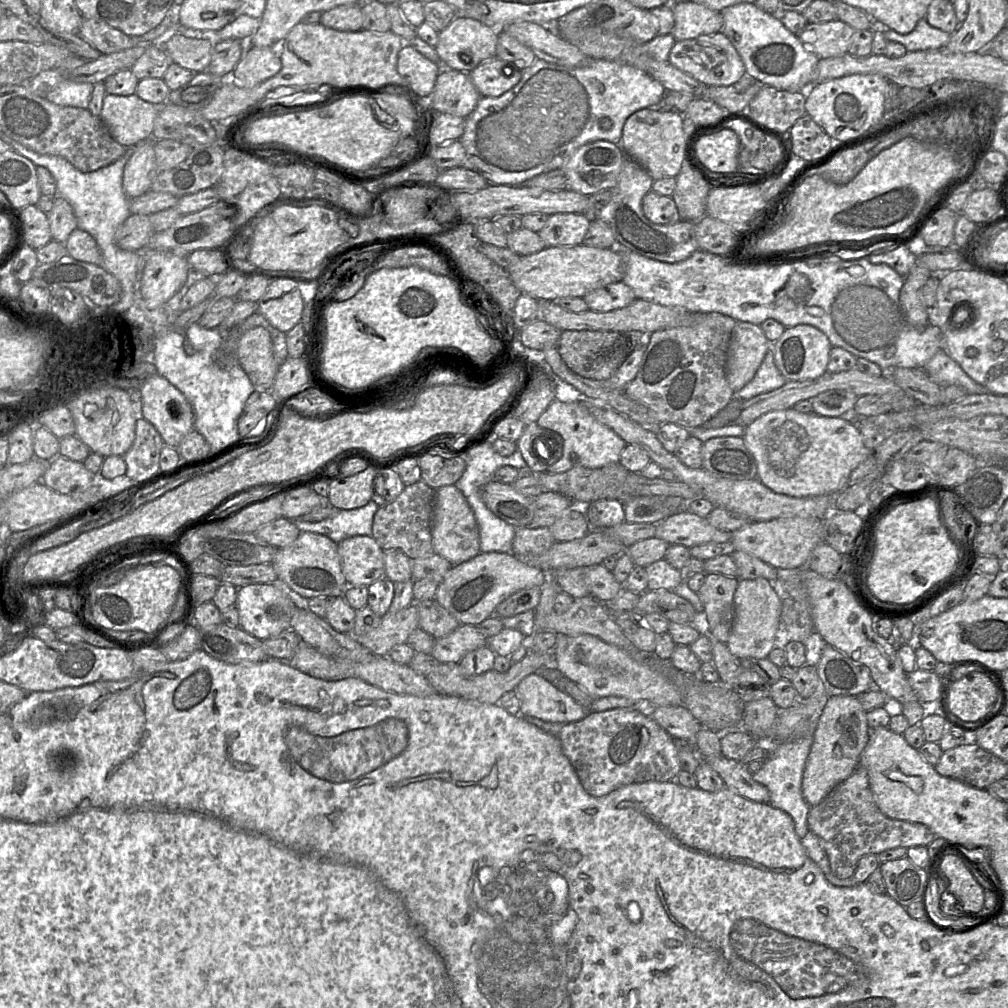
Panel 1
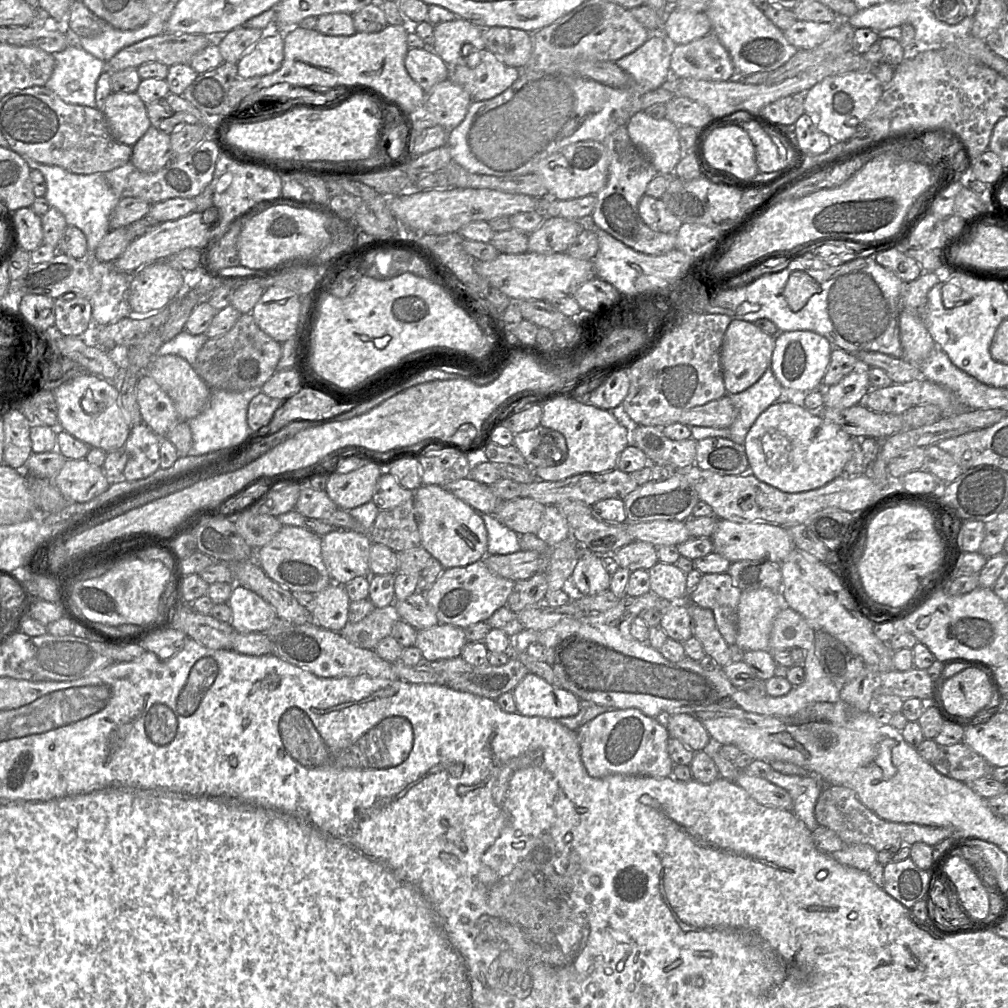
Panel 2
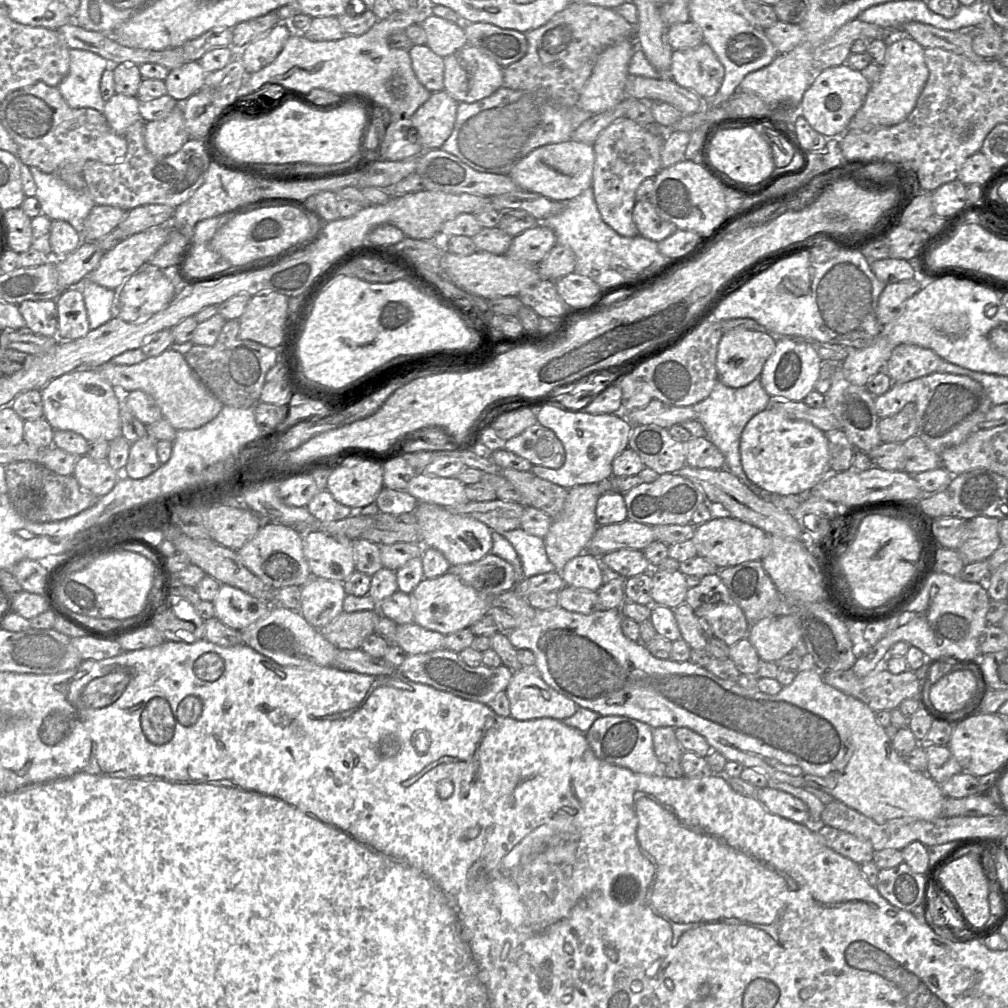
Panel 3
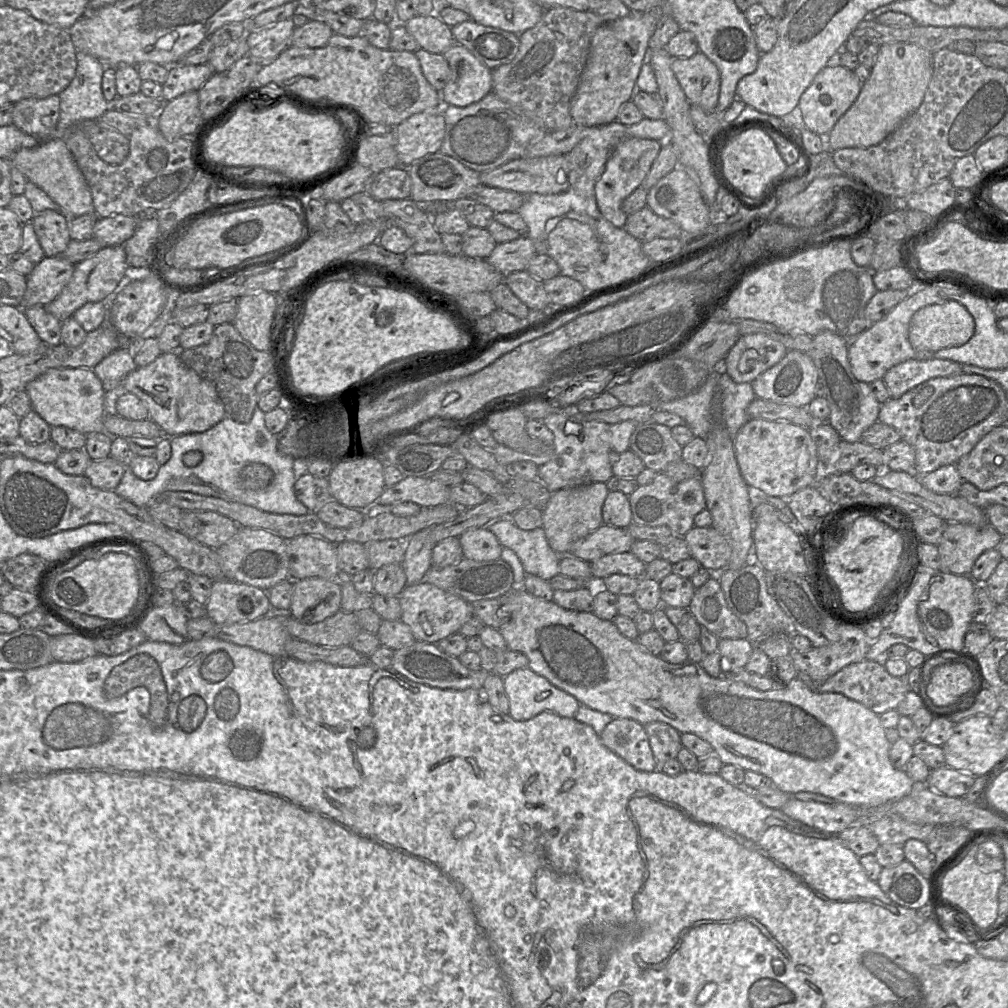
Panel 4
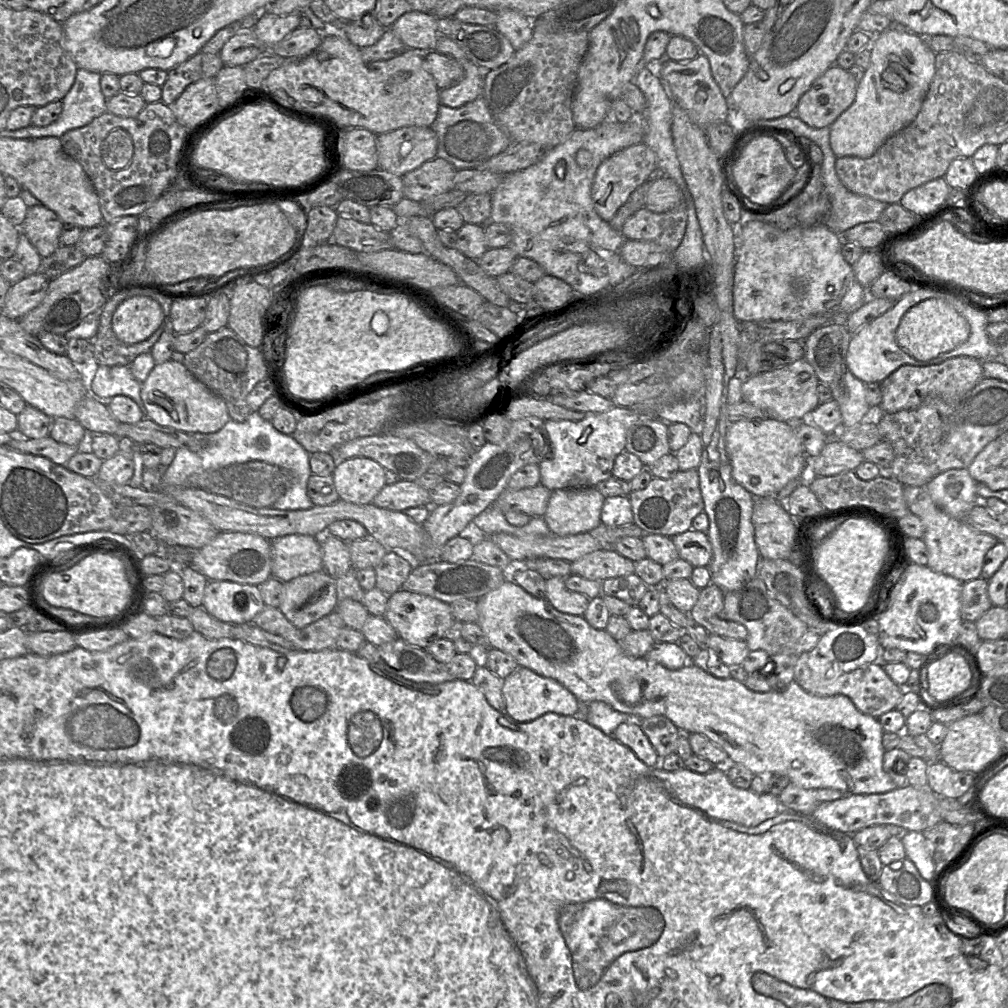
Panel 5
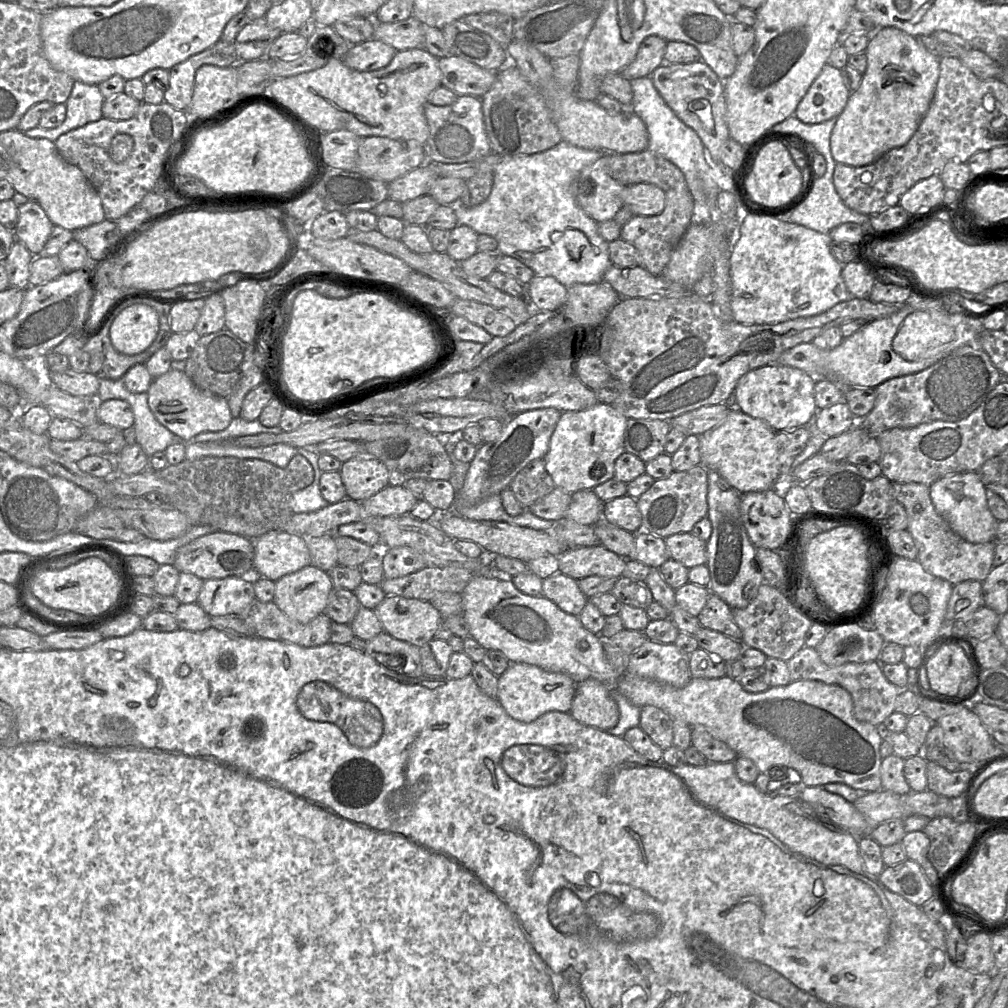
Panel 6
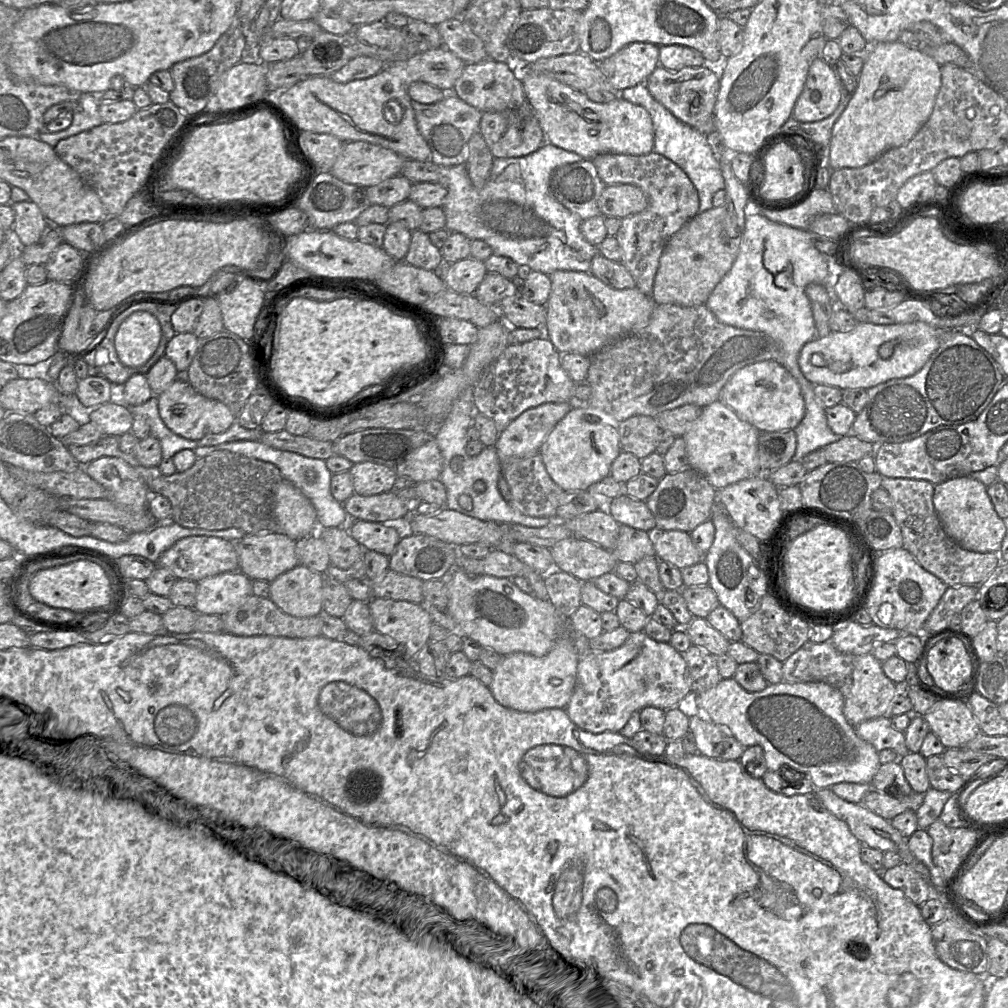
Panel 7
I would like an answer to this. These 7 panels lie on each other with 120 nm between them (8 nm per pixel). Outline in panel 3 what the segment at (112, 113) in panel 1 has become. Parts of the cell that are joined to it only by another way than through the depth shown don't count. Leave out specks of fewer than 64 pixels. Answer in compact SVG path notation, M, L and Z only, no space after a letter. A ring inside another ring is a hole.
M115 93L104 105L103 115L112 130L124 136L127 129L141 119L137 96Z

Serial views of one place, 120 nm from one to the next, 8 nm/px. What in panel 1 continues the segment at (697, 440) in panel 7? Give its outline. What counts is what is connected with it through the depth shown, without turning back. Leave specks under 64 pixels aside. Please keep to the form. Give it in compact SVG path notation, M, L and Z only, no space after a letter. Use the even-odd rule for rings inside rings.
M793 407L768 412L745 428L744 442L757 464L757 478L775 493L796 498L838 494L848 485L851 472L871 452L863 443L858 425L843 417L800 413Z

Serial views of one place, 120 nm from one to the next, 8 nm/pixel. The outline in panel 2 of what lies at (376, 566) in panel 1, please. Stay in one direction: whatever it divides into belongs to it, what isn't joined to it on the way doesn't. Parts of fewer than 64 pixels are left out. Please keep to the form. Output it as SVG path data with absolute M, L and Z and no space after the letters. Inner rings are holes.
M336 529L322 537L324 564L336 584L345 585L359 576L371 576L369 554L372 541L365 532Z

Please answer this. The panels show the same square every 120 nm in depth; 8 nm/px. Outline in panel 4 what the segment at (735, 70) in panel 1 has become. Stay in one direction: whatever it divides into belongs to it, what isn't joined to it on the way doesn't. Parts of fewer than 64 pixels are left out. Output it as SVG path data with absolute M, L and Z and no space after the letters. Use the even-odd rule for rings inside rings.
M701 51L691 57L676 57L671 68L691 105L715 110L720 91L720 72Z

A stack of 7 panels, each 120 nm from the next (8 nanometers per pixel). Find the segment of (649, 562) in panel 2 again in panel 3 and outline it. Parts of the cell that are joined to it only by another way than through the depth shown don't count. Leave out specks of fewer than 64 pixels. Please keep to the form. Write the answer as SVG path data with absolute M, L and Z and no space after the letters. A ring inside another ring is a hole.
M620 549L598 558L603 566L617 572L624 579L652 570L649 561L641 550Z

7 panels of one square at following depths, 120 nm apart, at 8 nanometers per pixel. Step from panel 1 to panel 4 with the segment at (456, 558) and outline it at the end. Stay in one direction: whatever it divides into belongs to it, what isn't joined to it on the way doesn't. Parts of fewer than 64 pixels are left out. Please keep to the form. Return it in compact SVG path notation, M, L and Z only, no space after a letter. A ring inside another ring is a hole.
M488 528L469 529L459 536L463 558L490 561L501 557L503 547Z

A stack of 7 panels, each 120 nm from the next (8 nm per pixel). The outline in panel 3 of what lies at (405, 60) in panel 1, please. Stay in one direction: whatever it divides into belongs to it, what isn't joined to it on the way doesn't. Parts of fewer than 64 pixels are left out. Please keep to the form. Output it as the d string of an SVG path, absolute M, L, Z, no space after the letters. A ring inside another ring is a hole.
M427 44L412 45L409 54L421 84L430 92L444 90L444 57L435 53Z

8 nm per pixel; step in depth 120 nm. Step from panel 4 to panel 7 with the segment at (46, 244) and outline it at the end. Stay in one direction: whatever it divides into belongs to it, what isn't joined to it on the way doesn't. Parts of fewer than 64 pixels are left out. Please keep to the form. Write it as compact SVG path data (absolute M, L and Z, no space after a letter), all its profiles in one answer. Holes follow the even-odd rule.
M32 201L10 203L14 210L13 230L24 246L36 243L47 227L57 228Z

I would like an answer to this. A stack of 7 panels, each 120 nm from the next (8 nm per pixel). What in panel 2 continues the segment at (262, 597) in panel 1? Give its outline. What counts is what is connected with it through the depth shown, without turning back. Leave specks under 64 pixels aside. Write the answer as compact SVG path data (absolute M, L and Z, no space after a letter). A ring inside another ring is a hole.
M234 585L226 603L232 612L230 624L239 633L265 632L277 618L267 601L241 585Z

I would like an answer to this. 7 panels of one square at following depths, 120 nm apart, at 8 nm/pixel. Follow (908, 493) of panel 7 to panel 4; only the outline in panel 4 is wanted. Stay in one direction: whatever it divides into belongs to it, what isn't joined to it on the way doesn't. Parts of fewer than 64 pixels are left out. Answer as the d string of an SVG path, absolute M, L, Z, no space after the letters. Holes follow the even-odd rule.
M947 522L942 539L937 545L941 561L940 571L970 576L977 558L985 551L997 548L1002 538L1003 536L989 523L976 527L965 523Z

